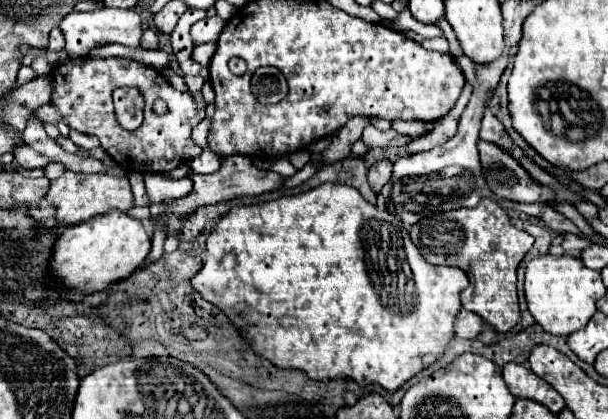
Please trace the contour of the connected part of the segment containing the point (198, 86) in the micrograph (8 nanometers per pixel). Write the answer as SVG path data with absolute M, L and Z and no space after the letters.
M203 67L200 73L196 76L184 76L184 81L191 93L200 91L205 83L209 80L209 70Z

